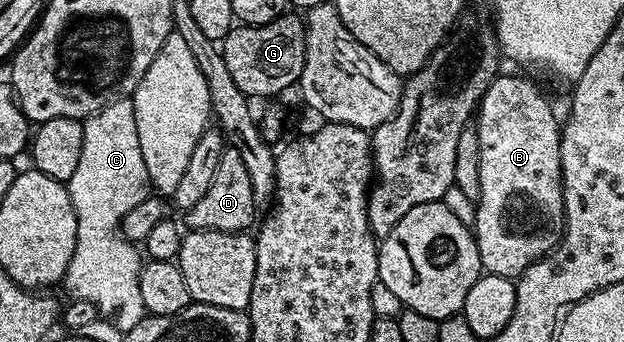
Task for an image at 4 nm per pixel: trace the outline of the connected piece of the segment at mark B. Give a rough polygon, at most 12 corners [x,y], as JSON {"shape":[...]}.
{"shape":[[530,79],[478,107],[481,267],[515,280],[564,236],[562,126]]}

